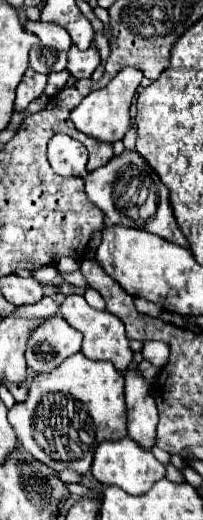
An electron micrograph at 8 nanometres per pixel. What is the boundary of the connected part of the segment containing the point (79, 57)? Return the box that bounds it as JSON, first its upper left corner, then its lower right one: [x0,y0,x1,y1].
[67,46,101,78]

